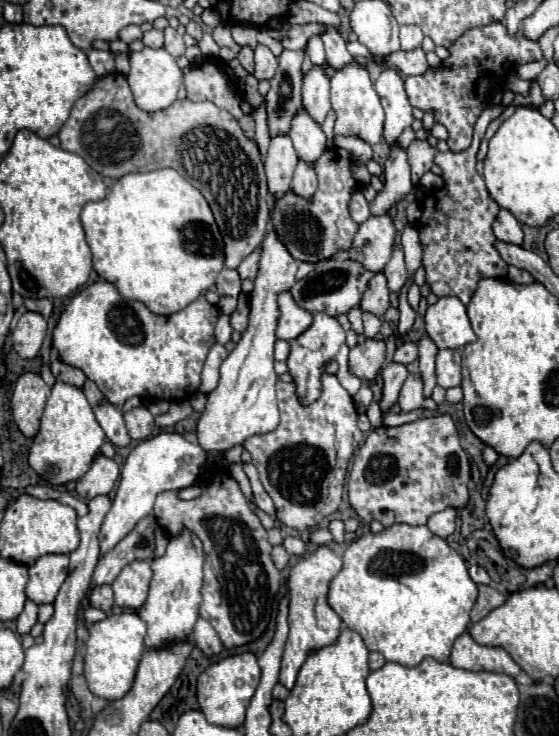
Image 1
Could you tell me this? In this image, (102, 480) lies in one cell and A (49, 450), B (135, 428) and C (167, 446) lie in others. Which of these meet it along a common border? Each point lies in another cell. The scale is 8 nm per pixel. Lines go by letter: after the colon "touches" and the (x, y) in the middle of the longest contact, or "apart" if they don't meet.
A: touches (89, 468)
B: apart
C: touches (120, 472)

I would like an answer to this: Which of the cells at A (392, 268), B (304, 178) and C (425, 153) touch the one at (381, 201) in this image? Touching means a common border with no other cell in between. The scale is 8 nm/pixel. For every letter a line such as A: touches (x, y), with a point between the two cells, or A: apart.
A: apart
B: apart
C: touches (410, 169)

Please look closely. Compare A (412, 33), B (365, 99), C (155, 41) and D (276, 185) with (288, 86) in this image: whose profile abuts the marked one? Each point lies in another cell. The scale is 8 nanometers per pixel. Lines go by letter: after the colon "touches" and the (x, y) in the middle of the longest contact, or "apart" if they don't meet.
A: apart
B: apart
C: apart
D: touches (280, 135)

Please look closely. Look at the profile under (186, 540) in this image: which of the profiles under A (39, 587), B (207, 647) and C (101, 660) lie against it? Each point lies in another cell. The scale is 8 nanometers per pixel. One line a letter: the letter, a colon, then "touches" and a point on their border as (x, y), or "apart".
A: apart
B: touches (194, 627)
C: touches (146, 627)

